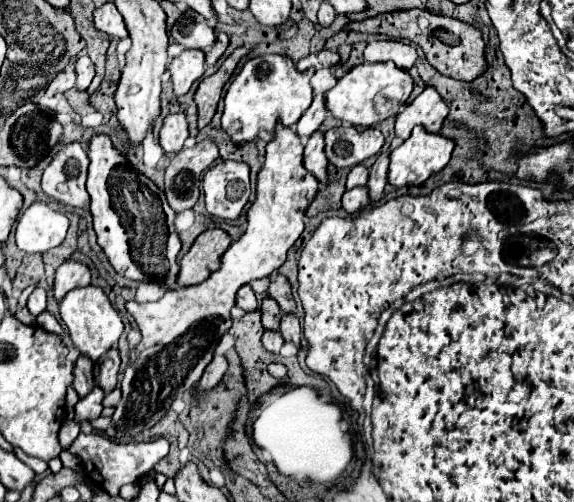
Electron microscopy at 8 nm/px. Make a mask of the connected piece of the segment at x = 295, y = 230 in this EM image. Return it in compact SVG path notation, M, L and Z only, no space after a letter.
M275 128L273 140L267 144L267 154L263 168L259 170L257 176L257 198L247 210L247 228L239 240L235 240L221 256L221 268L211 272L207 280L195 286L187 288L175 288L169 290L161 300L149 302L149 304L139 304L139 302L127 302L127 312L135 318L139 330L141 330L141 342L139 346L131 352L131 364L127 366L123 380L121 380L121 402L117 404L111 420L113 426L129 436L141 434L145 428L155 426L165 412L169 410L171 402L175 396L183 394L185 390L193 388L205 370L205 366L211 362L211 356L221 340L221 336L231 328L231 308L235 306L235 294L243 284L249 284L251 280L259 280L269 276L275 268L279 268L285 262L287 250L293 246L293 242L301 236L303 232L303 222L305 222L305 210L309 208L311 200L315 198L319 190L319 180L315 180L305 168L303 168L303 146L293 132L293 128Z

